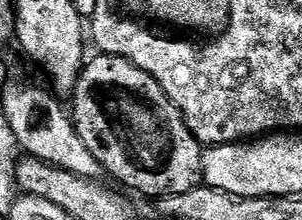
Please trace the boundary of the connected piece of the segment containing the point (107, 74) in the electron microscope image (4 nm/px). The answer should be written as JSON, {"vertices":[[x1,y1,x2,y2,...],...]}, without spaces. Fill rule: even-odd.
{"vertices":[[122,56,94,57,84,65,74,86,71,119,83,146,95,154,102,169,119,183,152,198,187,194,187,190,202,187,203,145,193,137,157,79]]}

